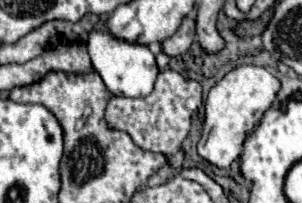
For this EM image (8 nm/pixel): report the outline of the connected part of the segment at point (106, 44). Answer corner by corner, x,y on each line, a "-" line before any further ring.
100,30
90,32
90,36
86,40
86,48
88,48
94,70
102,76
106,88
114,96
144,98
154,90
154,82
156,82
156,76
160,70
156,66
154,54
148,48
144,48
140,44
128,44
124,40
116,40
112,36
108,36
108,32
100,32

